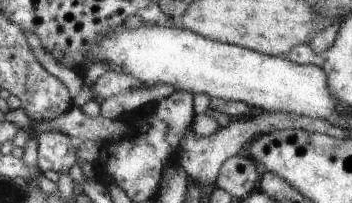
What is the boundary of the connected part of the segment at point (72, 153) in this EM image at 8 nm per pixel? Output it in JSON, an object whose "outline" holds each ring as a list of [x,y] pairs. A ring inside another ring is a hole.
{"outline":[[[40,132],[38,139],[37,166],[42,173],[54,170],[60,175],[68,174],[68,170],[77,162],[76,149],[72,138],[62,132]]]}

